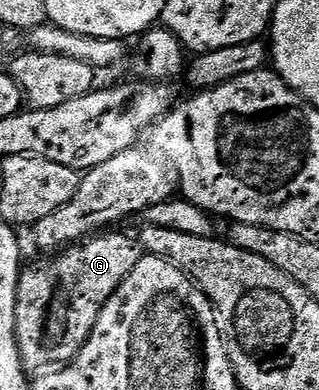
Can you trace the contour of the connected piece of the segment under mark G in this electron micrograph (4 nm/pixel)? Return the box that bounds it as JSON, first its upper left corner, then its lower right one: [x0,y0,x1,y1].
[16,233,146,373]

